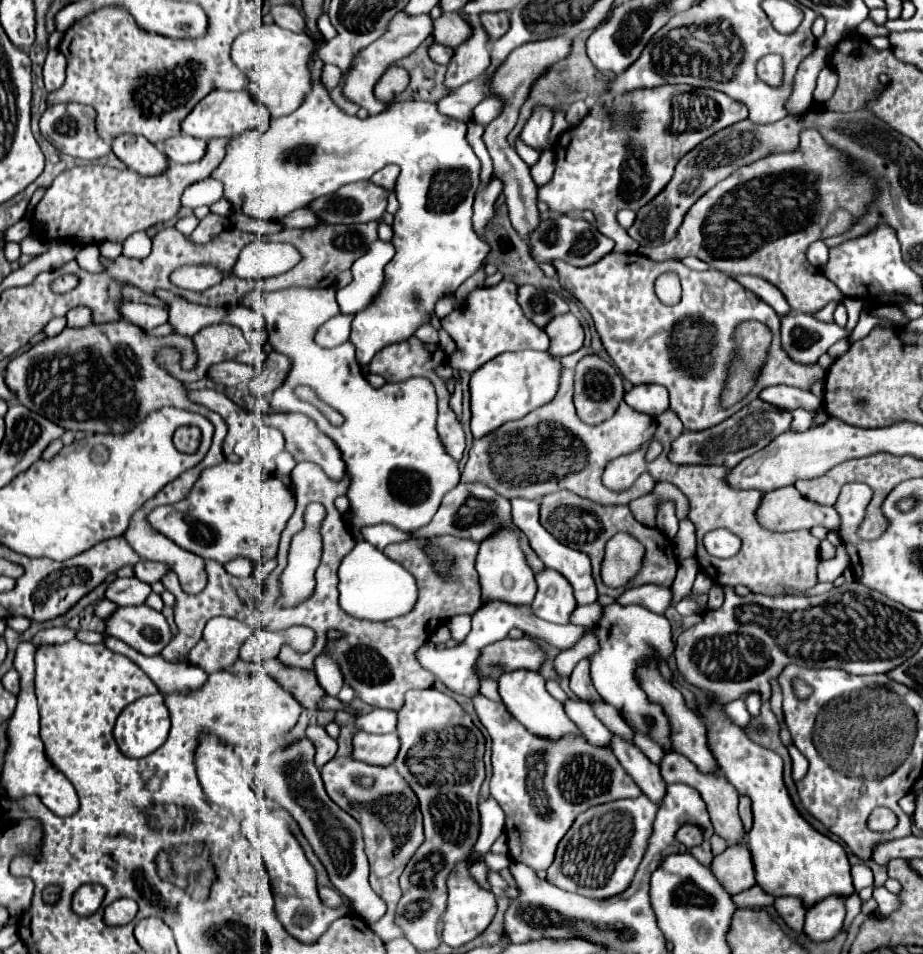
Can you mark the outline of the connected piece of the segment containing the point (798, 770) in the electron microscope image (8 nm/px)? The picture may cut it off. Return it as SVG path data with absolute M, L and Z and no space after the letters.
M788 746L788 752L790 752L790 758L792 758L792 778L794 780L800 780L806 776L808 772L808 760L798 752L796 746Z

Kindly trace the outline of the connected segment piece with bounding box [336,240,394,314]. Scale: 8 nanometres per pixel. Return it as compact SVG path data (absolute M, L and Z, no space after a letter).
M376 240L368 252L354 262L354 280L336 292L342 314L356 314L372 302L384 282L384 266L392 260L392 256L394 246L390 242Z

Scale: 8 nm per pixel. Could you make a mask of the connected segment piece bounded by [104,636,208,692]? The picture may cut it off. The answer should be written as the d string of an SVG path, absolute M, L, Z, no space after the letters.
M112 636L104 638L104 646L136 662L162 692L184 692L190 688L200 688L208 678L204 670L196 668L190 662L168 662L162 654L144 656Z

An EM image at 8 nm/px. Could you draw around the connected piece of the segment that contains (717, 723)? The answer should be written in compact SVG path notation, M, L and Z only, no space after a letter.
M718 708L704 714L708 726L708 744L722 768L726 780L736 786L740 794L752 798L754 826L748 832L748 850L752 854L756 884L774 898L796 896L806 908L818 904L828 896L848 898L854 894L850 862L846 850L816 832L794 808L786 786L782 782L782 758L772 750L754 744L740 726L734 726Z

